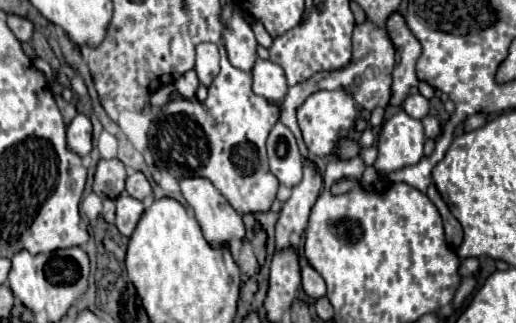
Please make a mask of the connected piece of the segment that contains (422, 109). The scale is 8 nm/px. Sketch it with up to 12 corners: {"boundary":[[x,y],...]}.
{"boundary":[[415,93],[405,99],[403,109],[415,119],[429,113],[429,101]]}

